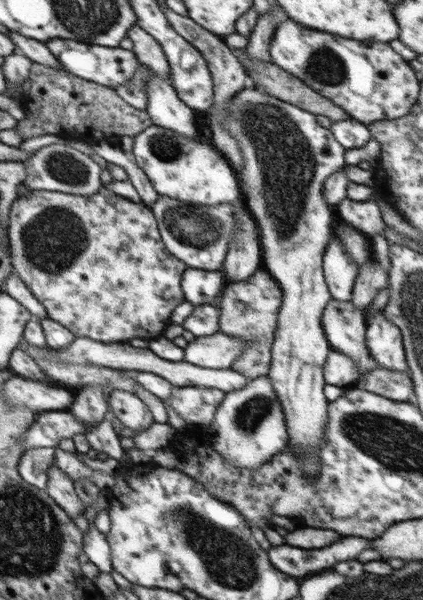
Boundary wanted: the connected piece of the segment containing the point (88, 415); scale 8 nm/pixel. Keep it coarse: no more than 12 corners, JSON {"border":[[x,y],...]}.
{"border":[[101,385],[81,386],[67,411],[80,423],[110,416]]}

